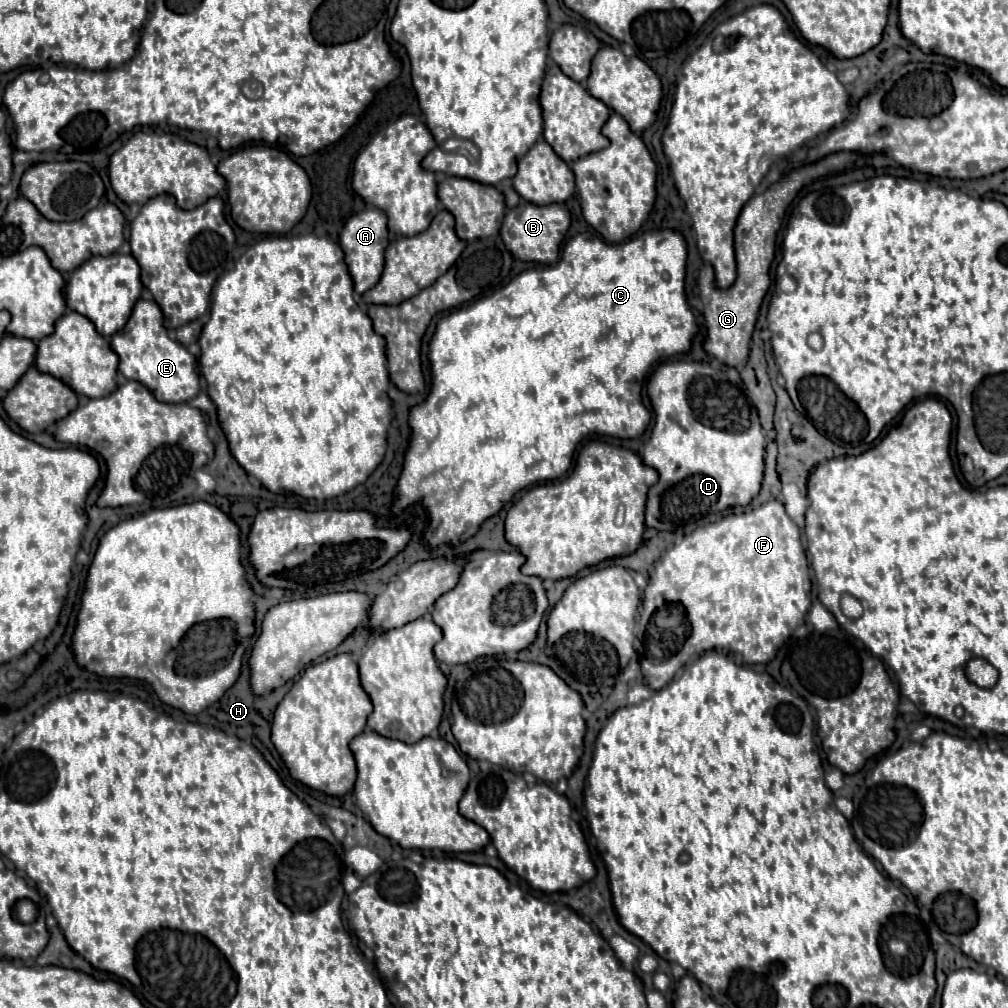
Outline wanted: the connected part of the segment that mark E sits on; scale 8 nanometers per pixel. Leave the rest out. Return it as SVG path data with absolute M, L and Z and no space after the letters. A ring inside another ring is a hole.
M138 300L126 326L110 338L112 350L118 354L118 370L154 392L160 402L188 402L200 390L200 378L196 372L196 358L176 340L168 336L162 324L162 312L154 300Z

